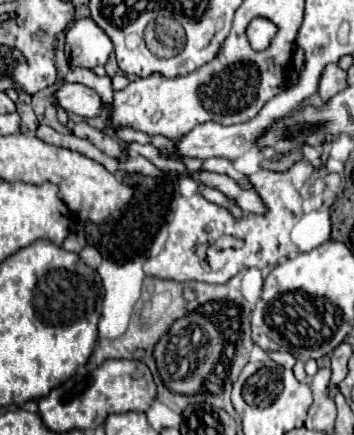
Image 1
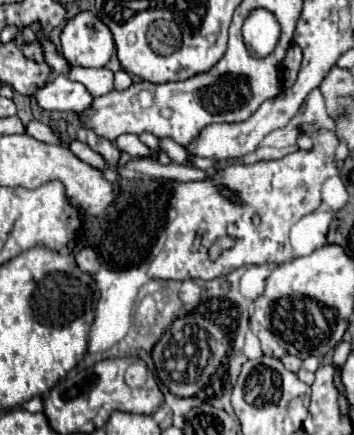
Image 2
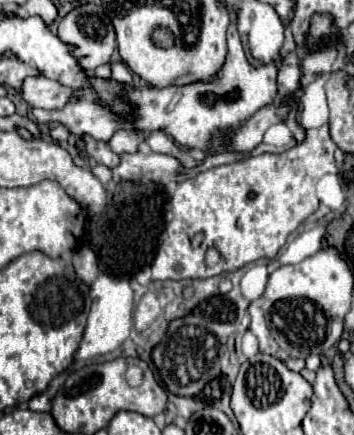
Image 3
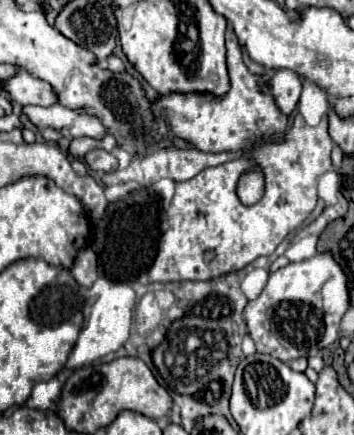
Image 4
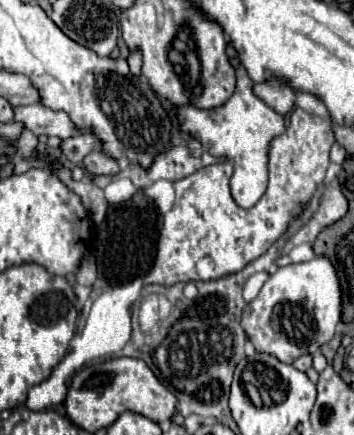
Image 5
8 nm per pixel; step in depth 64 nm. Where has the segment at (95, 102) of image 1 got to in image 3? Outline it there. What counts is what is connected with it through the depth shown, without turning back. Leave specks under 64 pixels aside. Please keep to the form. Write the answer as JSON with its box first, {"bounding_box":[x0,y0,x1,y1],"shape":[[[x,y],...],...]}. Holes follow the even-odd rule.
{"bounding_box":[20,76,74,110],"shape":[[[28,76],[22,82],[20,96],[24,102],[32,108],[44,108],[44,110],[54,110],[62,108],[68,102],[74,102],[72,90],[68,86],[62,86],[54,80],[48,80],[44,76]]]}

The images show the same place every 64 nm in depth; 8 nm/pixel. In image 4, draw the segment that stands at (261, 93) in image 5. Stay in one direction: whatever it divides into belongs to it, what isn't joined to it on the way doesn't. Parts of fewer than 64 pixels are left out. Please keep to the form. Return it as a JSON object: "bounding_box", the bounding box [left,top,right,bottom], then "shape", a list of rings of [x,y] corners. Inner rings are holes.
{"bounding_box":[264,70,302,114],"shape":[[[272,70],[264,80],[264,92],[276,100],[280,112],[292,114],[302,92],[302,80],[290,70]]]}

